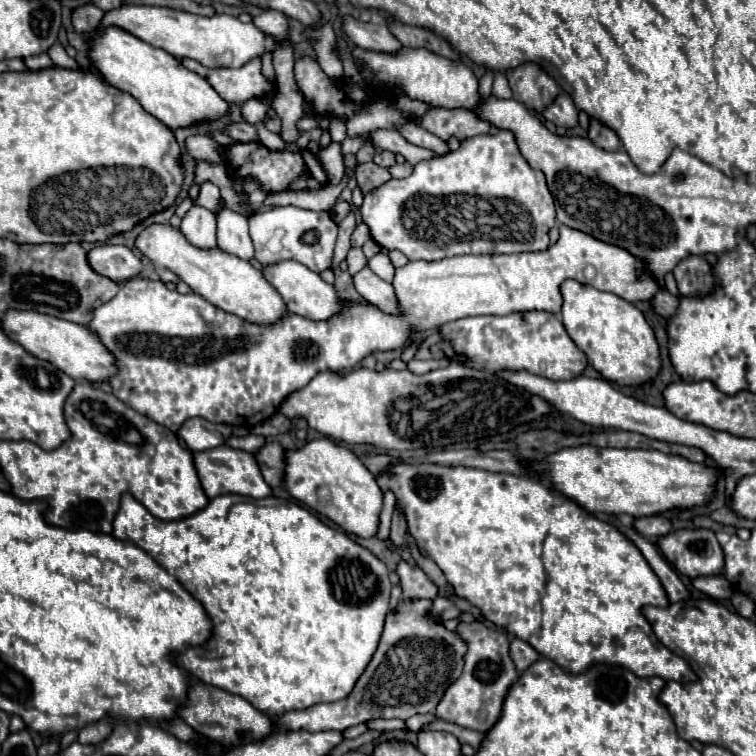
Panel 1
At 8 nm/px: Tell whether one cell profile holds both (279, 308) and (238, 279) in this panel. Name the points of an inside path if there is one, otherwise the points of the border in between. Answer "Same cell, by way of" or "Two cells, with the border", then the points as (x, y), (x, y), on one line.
Same cell, by way of (257, 291)

